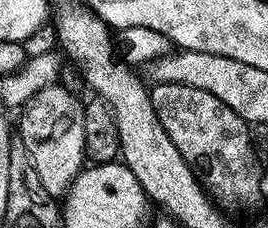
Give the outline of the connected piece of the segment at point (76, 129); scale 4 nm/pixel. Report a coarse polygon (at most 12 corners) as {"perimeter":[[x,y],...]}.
{"perimeter":[[62,86],[19,112],[18,142],[46,193],[86,163],[84,109]]}

